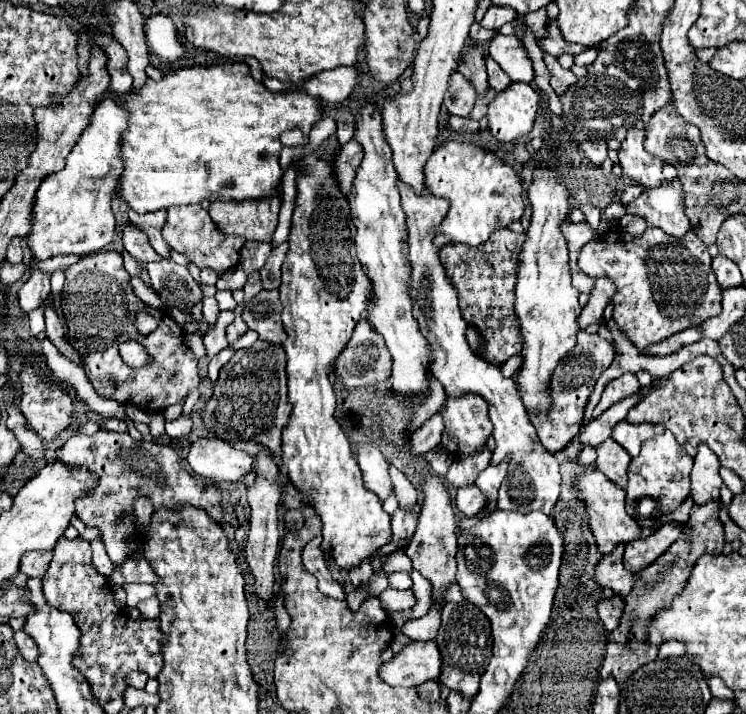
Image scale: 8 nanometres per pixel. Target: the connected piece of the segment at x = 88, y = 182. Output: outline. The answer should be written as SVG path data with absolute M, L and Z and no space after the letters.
M113 99L101 101L91 117L89 127L67 155L65 167L41 181L39 193L35 193L31 233L27 235L27 245L33 259L43 261L69 253L89 255L101 251L113 241L115 217L111 211L111 199L123 171L119 141L125 129L127 111L123 111L123 107L119 107Z

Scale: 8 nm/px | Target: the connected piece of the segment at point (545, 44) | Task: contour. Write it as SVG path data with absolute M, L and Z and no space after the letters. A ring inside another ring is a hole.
M549 19L547 33L549 33L549 35L547 35L547 39L543 39L543 41L541 41L541 49L543 49L545 53L553 55L553 57L559 57L559 55L563 55L563 53L579 55L581 51L585 51L585 49L587 49L587 47L583 47L583 45L573 45L573 43L567 43L567 41L563 39L561 31L557 29L557 25L555 25L555 21L553 21L553 19Z

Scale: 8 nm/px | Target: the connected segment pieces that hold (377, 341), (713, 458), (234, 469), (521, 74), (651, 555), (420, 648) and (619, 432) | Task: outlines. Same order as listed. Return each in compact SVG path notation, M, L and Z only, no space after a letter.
M365 319L359 321L359 325L353 331L353 337L349 339L347 347L339 357L333 361L333 375L337 381L341 381L347 389L355 387L371 387L377 383L383 383L391 377L391 355L389 349L379 333L375 333Z
M699 445L697 455L693 457L693 471L691 471L691 499L697 505L717 501L719 499L719 487L723 485L719 477L719 459L717 455L707 447Z
M219 437L197 439L191 445L187 461L197 475L205 479L229 481L229 483L243 479L253 465L251 455L231 447L227 441Z
M497 35L491 41L491 59L511 77L511 81L533 81L533 65L515 35Z
M665 523L657 533L653 533L647 539L635 539L625 545L625 565L633 573L645 569L649 563L653 563L661 553L669 549L669 545L681 537L681 523Z
M411 641L401 653L379 667L379 677L391 687L417 687L441 673L441 653L435 641Z
M621 421L615 425L613 429L613 439L627 449L627 453L631 457L639 455L639 449L643 445L643 441L663 433L665 427L663 425L651 425L651 423L641 423L641 425L631 425L627 421Z

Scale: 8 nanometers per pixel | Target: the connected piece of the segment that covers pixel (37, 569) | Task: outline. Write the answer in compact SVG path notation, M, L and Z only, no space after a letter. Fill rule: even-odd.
M33 551L33 553L25 553L21 557L21 571L29 577L43 577L49 563L51 563L51 557L53 557L53 551L47 551L47 553L39 553L39 551Z

